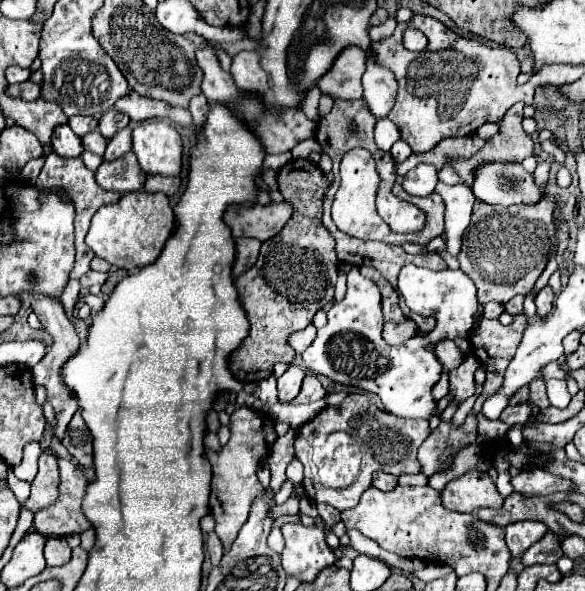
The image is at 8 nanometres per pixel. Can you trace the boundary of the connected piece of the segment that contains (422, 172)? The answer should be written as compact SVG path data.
M421 164L405 174L403 188L411 196L429 196L435 190L437 182L439 182L437 170L431 164Z

